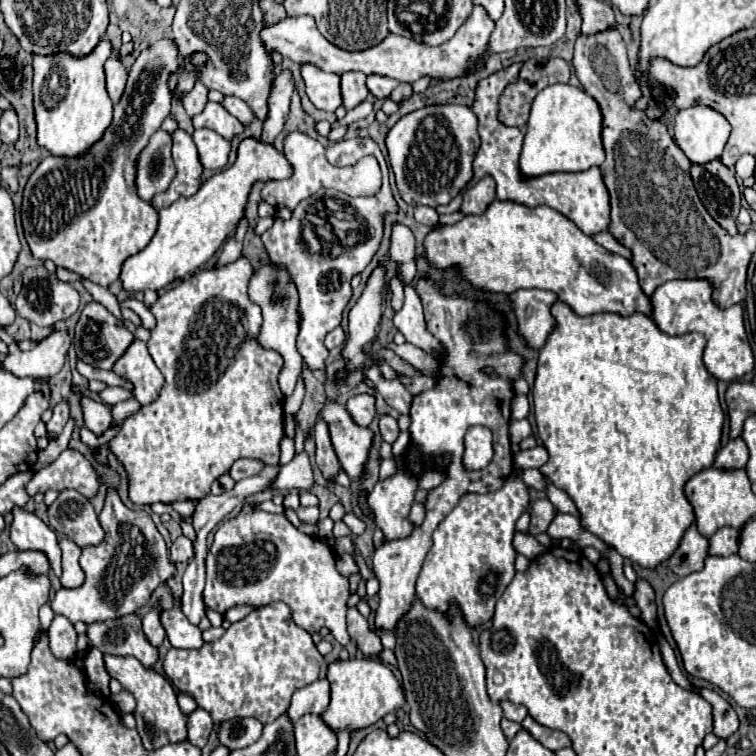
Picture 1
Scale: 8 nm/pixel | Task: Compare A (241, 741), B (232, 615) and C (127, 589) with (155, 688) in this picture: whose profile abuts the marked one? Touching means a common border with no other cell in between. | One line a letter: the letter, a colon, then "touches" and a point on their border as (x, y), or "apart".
A: apart
B: apart
C: apart

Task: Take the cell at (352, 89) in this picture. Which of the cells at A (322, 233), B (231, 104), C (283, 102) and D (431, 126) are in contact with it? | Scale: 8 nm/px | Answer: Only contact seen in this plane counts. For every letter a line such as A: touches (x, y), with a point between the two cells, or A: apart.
A: apart
B: apart
C: apart
D: apart

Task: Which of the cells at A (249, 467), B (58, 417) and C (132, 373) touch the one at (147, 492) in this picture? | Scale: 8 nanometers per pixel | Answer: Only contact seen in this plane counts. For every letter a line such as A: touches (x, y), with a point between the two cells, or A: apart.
A: touches (246, 457)
B: apart
C: touches (159, 371)

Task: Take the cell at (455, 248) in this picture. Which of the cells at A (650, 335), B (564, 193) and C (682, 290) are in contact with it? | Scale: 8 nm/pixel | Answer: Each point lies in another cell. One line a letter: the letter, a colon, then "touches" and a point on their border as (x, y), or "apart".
A: touches (610, 312)
B: touches (549, 207)
C: touches (651, 306)

